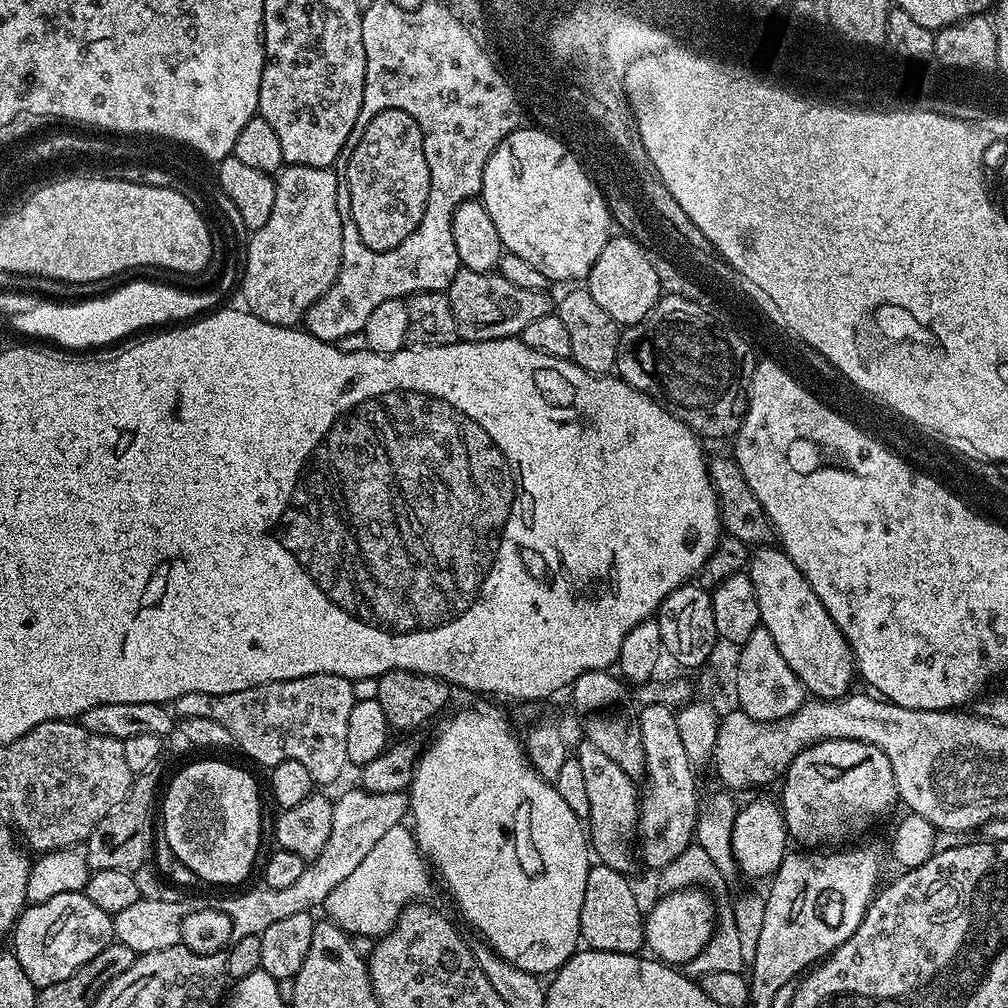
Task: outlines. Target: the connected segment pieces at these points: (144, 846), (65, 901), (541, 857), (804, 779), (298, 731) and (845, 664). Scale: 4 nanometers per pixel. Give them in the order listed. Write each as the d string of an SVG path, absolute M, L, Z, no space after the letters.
M147 768L139 773L133 779L130 790L126 794L126 798L114 810L110 810L110 814L106 814L106 818L102 818L102 822L98 822L98 826L94 826L94 830L88 835L84 853L88 859L88 866L92 872L98 870L122 870L123 872L135 873L136 868L140 868L144 863L149 863L150 853L154 848L154 827L152 828L152 815L158 812L158 792L156 796L156 787L160 784L159 771L156 768Z
M83 892L54 894L54 898L46 902L28 904L25 907L16 920L11 940L14 955L18 958L26 978L30 978L30 982L39 990L46 986L54 986L54 982L62 982L62 978L70 978L70 974L74 974L78 966L86 966L86 962L90 962L94 954L102 954L102 950L106 950L106 946L113 943L112 916L106 910L101 910L99 906L94 906L94 902L90 902L90 898Z
M480 704L477 708L460 708L453 716L447 716L439 721L440 729L437 730L432 745L429 748L425 747L422 755L417 759L410 787L406 792L412 835L415 836L416 844L420 847L420 855L431 865L435 875L436 872L440 875L441 882L448 887L448 892L452 895L461 918L484 935L481 936L483 943L494 949L502 958L506 958L506 962L518 966L518 970L533 972L541 978L547 977L549 974L556 973L576 953L581 943L582 898L586 896L586 874L590 867L590 840L586 835L585 825L574 811L566 806L565 799L558 794L555 783L551 780L543 780L533 770L523 743L518 736L516 740L515 734L512 733L512 724L504 717L502 709L495 708L492 704Z
M827 740L821 744L810 746L806 750L802 750L790 762L787 772L782 777L782 785L784 789L781 790L779 799L782 801L782 811L784 814L784 824L788 828L789 837L793 841L796 840L797 845L803 846L808 850L824 850L829 846L844 846L849 843L851 836L856 836L859 832L867 830L871 824L876 824L892 807L897 807L898 797L896 795L896 783L894 782L894 770L890 770L890 758L886 758L886 754L882 754L882 750L878 750L878 746L867 744L861 740Z
M319 672L293 680L267 680L264 684L238 690L234 694L182 694L174 701L174 712L181 721L186 718L210 718L230 730L233 741L256 764L272 769L278 762L302 762L310 770L310 778L317 785L332 784L344 768L349 767L346 754L346 729L350 723L350 710L356 705L352 681L332 672Z
M760 546L751 553L746 571L758 598L761 625L774 638L774 646L786 658L786 666L794 670L805 689L822 700L839 700L849 695L852 676L854 680L852 648L842 630L834 626L830 614L826 614L826 606L822 606L802 570L794 566L783 548Z

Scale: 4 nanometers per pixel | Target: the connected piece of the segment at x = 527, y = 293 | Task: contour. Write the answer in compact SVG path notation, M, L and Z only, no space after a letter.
M461 267L446 290L450 310L454 310L460 331L459 339L464 342L519 337L529 322L535 322L537 318L553 311L554 300L548 294L544 290L526 290L522 286L514 286L514 282L506 282L506 278L502 278L496 270L475 272L466 267Z

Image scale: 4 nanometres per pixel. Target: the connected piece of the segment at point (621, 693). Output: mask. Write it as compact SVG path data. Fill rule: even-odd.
M590 670L582 674L570 685L572 708L580 719L580 728L584 731L583 739L603 750L626 774L634 778L644 776L644 751L642 734L637 717L634 715L634 704L630 699L630 688L619 675L611 671Z

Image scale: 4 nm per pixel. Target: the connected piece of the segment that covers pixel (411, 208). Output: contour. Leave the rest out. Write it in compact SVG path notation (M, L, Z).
M397 108L374 114L342 174L350 190L354 226L358 226L358 234L370 250L394 250L414 234L422 214L426 214L426 198L430 198L430 166L426 162L424 135L410 114Z

